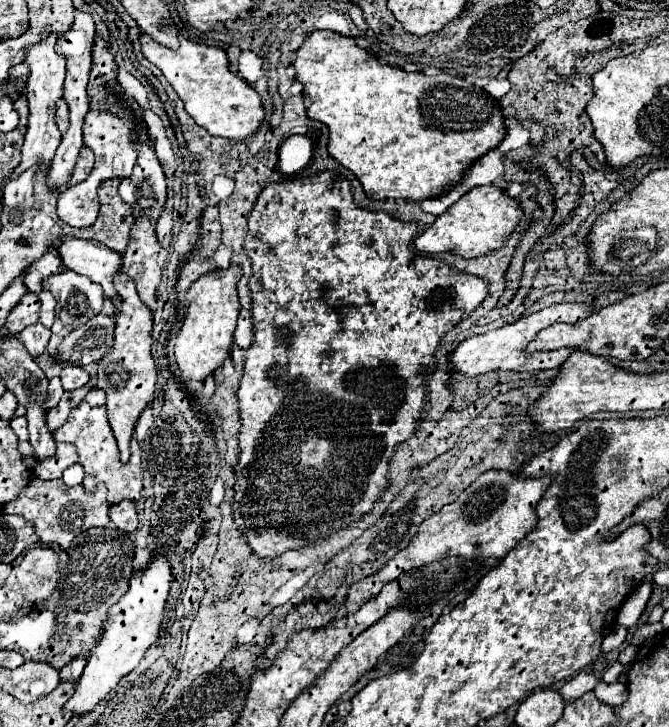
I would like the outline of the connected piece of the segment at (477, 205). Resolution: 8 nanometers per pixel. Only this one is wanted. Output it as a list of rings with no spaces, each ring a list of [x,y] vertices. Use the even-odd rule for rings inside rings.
[[[495,185],[475,187],[473,191],[465,193],[449,211],[439,215],[435,223],[415,239],[415,247],[421,253],[455,253],[465,259],[473,259],[485,255],[489,251],[499,251],[505,247],[507,237],[515,231],[515,227],[523,219],[523,209],[517,199],[509,197],[503,189]]]

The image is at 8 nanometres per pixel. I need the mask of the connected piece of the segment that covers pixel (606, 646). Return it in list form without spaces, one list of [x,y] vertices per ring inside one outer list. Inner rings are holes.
[[[617,625],[605,639],[603,639],[603,651],[607,653],[607,651],[613,651],[613,649],[617,649],[625,639],[627,639],[627,627],[621,627],[621,625]]]

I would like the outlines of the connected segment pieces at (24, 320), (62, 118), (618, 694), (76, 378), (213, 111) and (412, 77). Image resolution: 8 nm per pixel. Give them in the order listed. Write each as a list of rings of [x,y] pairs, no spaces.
[[[35,293],[25,295],[25,299],[21,299],[21,303],[17,303],[17,307],[13,307],[13,311],[7,317],[5,327],[11,333],[19,333],[23,331],[27,325],[33,325],[39,321],[39,299]]]
[[[61,99],[57,103],[57,117],[55,117],[55,121],[57,121],[57,127],[59,127],[61,135],[63,135],[69,129],[69,107],[67,107],[65,99]]]
[[[599,683],[597,687],[595,687],[595,695],[599,697],[599,699],[603,699],[605,703],[611,703],[611,705],[623,705],[625,701],[627,701],[627,687],[623,685],[623,683],[611,683],[611,685],[607,685],[607,683]]]
[[[63,363],[61,381],[63,381],[65,391],[73,391],[77,387],[83,387],[89,381],[89,373],[83,367],[77,367],[73,363]]]
[[[143,33],[143,55],[161,69],[161,73],[167,77],[167,81],[185,103],[185,111],[195,119],[197,125],[207,129],[211,135],[227,137],[233,141],[241,141],[253,135],[265,117],[265,107],[259,93],[229,69],[227,53],[221,47],[191,43],[183,37],[179,41],[179,49],[171,51]]]
[[[313,31],[313,33],[309,33],[303,47],[297,51],[297,59],[293,61],[293,65],[295,65],[295,71],[297,71],[297,81],[303,83],[305,93],[313,99],[313,103],[309,107],[309,117],[315,119],[315,121],[321,121],[329,127],[329,153],[343,167],[347,167],[355,173],[355,177],[361,181],[369,199],[389,199],[389,197],[393,197],[393,199],[405,199],[405,201],[423,201],[423,199],[429,199],[429,197],[437,197],[445,191],[451,191],[457,183],[461,183],[465,171],[481,155],[495,149],[503,141],[503,137],[507,135],[505,117],[503,117],[503,109],[501,109],[499,101],[495,105],[495,99],[491,95],[487,95],[483,89],[477,91],[477,87],[473,87],[465,79],[451,77],[447,73],[427,77],[423,73],[407,73],[403,69],[397,69],[397,67],[391,67],[391,65],[385,65],[385,63],[381,65],[381,61],[375,55],[367,53],[363,47],[359,47],[353,37],[345,37],[345,35],[335,33],[335,31]]]

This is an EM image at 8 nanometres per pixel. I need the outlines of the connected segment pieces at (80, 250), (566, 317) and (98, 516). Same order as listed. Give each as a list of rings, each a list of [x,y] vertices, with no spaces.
[[[67,237],[57,249],[67,269],[73,269],[79,275],[89,277],[91,281],[103,287],[107,299],[117,301],[117,291],[113,287],[115,275],[121,271],[121,255],[109,251],[99,241],[83,241]]]
[[[555,303],[549,305],[533,315],[521,317],[515,323],[503,325],[499,329],[491,329],[487,333],[469,337],[465,341],[459,343],[459,347],[451,353],[451,365],[453,371],[463,373],[463,375],[479,375],[479,373],[487,373],[487,371],[495,371],[495,369],[507,369],[507,371],[539,371],[539,369],[553,369],[563,365],[569,355],[573,353],[573,349],[557,349],[557,351],[537,351],[537,353],[525,353],[525,347],[529,345],[529,341],[533,341],[533,337],[537,335],[537,331],[557,323],[557,321],[581,321],[587,319],[589,315],[593,315],[599,307],[593,307],[589,303]]]
[[[33,479],[25,491],[21,491],[19,499],[13,503],[7,503],[3,507],[5,513],[15,513],[25,517],[33,523],[37,535],[43,543],[57,543],[61,549],[67,549],[69,543],[79,535],[83,529],[91,527],[105,527],[109,525],[109,503],[105,499],[105,487],[101,483],[95,491],[85,491],[83,485],[67,487],[61,479],[55,481],[41,481]]]

